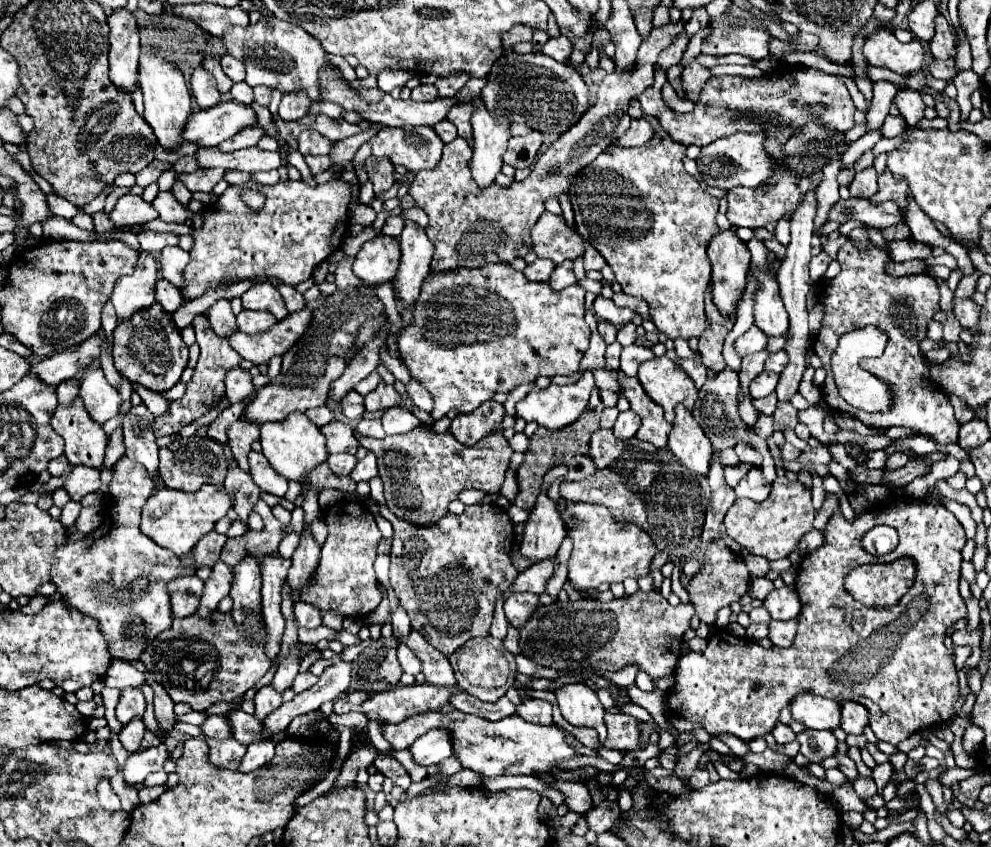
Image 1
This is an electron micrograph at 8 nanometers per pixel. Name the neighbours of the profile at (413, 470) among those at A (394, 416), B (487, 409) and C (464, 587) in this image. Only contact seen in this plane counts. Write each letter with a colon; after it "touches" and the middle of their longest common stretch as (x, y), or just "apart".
A: touches (403, 434)
B: touches (474, 443)
C: touches (416, 524)

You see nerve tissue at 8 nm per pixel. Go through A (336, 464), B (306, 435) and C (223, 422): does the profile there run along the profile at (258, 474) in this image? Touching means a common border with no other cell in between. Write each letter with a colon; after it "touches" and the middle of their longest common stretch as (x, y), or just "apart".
A: apart
B: touches (273, 466)
C: apart

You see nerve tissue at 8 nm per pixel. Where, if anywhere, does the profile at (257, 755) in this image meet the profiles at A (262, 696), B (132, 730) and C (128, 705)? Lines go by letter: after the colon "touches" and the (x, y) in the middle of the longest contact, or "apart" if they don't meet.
A: apart
B: apart
C: apart

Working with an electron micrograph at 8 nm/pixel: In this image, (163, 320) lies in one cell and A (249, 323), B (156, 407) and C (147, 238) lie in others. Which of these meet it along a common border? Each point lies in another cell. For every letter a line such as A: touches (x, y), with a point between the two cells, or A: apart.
A: apart
B: touches (146, 387)
C: apart

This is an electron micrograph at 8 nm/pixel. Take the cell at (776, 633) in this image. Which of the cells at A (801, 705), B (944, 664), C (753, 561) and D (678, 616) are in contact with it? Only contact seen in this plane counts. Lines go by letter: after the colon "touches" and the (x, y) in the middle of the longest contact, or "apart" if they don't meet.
A: apart
B: touches (793, 637)
C: apart
D: apart

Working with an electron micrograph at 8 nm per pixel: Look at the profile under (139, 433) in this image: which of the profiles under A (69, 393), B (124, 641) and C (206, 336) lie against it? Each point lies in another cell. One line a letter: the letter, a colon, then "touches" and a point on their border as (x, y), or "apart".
A: apart
B: touches (142, 466)
C: touches (152, 428)

